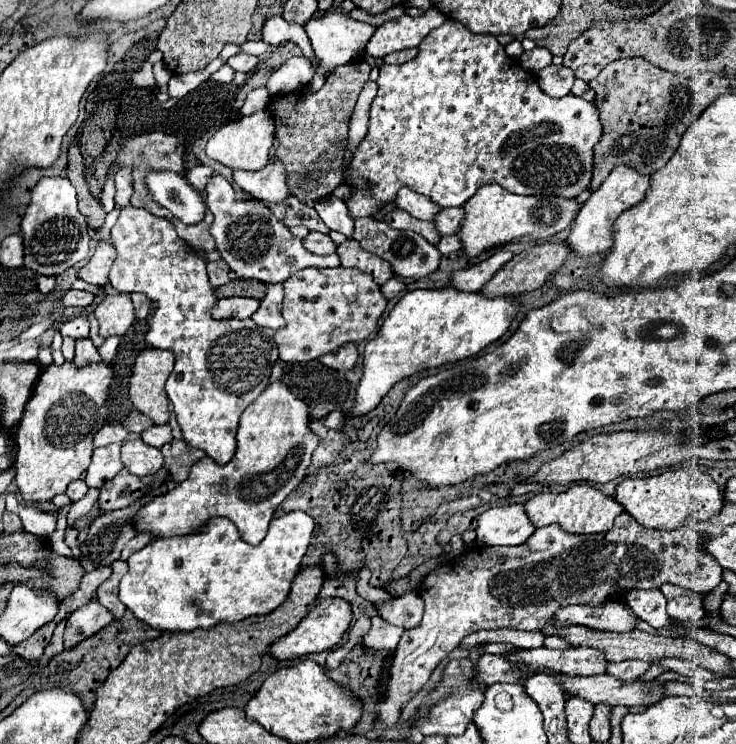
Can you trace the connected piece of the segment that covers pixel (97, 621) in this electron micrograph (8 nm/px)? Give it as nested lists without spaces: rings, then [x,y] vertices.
[[[90,601],[84,607],[80,607],[76,613],[72,613],[66,621],[66,633],[64,633],[64,647],[70,649],[74,647],[78,641],[94,635],[96,631],[100,631],[102,627],[106,627],[110,621],[114,619],[114,615],[104,609],[98,601]]]

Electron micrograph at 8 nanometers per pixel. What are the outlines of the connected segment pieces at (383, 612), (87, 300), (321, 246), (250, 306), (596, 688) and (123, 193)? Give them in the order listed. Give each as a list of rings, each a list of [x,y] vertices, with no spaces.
[[[406,593],[402,597],[394,597],[386,605],[376,607],[380,617],[386,619],[392,625],[404,627],[404,629],[414,629],[420,625],[420,619],[424,615],[424,603],[416,593]]]
[[[70,289],[62,295],[62,305],[66,307],[86,307],[90,309],[96,301],[100,299],[100,295],[94,295],[94,293],[88,293],[88,291],[76,291],[76,289]]]
[[[310,231],[304,237],[304,247],[314,255],[330,255],[336,251],[336,243],[328,235],[318,233],[318,231]]]
[[[230,297],[220,299],[218,305],[212,309],[214,319],[248,319],[258,309],[260,301],[250,297]]]
[[[544,671],[550,677],[558,679],[562,691],[566,695],[580,695],[580,699],[588,699],[590,703],[608,703],[608,705],[654,705],[662,699],[662,683],[622,683],[614,677],[604,675],[560,675],[554,671]]]
[[[132,165],[118,169],[114,173],[114,181],[116,181],[116,205],[124,207],[130,203],[132,197]]]

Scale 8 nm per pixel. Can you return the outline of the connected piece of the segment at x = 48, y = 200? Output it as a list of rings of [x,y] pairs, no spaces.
[[[44,177],[36,183],[22,219],[22,235],[24,265],[38,275],[60,275],[86,259],[90,245],[88,223],[76,207],[76,189],[66,177]]]

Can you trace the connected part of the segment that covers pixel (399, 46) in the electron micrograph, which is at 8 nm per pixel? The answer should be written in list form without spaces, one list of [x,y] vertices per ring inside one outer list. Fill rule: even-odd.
[[[430,7],[420,17],[402,15],[398,19],[382,23],[372,39],[366,45],[366,51],[370,57],[386,57],[388,53],[418,47],[420,41],[436,27],[440,27],[446,21],[446,17],[436,9]]]

